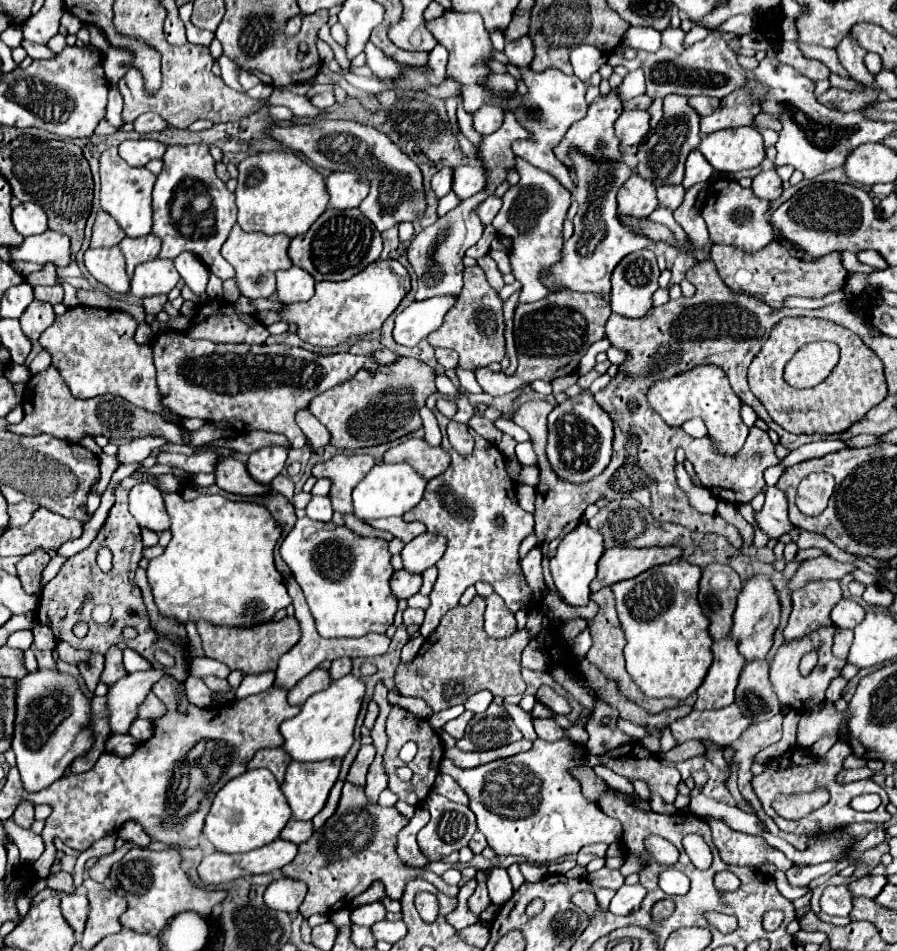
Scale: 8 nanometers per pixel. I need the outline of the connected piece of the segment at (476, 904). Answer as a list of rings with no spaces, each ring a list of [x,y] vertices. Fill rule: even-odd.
[[[484,880],[484,882],[478,882],[478,888],[476,888],[476,892],[472,894],[468,906],[470,906],[470,910],[472,910],[474,914],[480,914],[484,908],[488,908],[488,904],[490,904],[490,898],[488,898],[486,880]]]

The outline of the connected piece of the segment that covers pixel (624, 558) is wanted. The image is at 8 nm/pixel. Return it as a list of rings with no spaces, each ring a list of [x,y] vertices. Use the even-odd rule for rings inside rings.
[[[608,548],[598,562],[598,576],[590,584],[592,592],[604,586],[634,578],[648,568],[674,562],[682,556],[682,548]]]

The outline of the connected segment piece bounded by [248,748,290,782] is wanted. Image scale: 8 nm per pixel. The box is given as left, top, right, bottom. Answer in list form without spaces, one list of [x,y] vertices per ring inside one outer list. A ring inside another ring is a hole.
[[[268,748],[268,750],[258,750],[256,756],[248,762],[248,768],[268,768],[278,782],[284,780],[286,766],[290,764],[290,756],[284,752],[284,748]]]

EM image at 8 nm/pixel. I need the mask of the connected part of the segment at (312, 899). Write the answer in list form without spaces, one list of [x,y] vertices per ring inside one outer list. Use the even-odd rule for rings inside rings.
[[[344,782],[336,812],[310,836],[308,842],[300,844],[298,856],[282,868],[282,874],[308,884],[308,894],[302,902],[302,916],[310,918],[312,914],[332,914],[340,908],[350,908],[350,902],[372,882],[382,882],[392,900],[402,898],[404,886],[412,878],[424,878],[446,896],[456,896],[456,886],[448,886],[440,876],[426,868],[410,868],[398,858],[396,836],[406,824],[408,818],[404,818],[394,806],[386,808],[372,804],[362,788]]]

